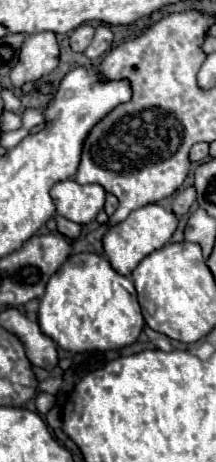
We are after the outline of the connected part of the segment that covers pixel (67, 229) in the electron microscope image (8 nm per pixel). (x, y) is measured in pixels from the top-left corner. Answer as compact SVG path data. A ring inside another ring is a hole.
M55 215L55 220L57 223L57 231L62 235L70 238L76 239L81 234L82 226L70 220L67 220L59 215Z

